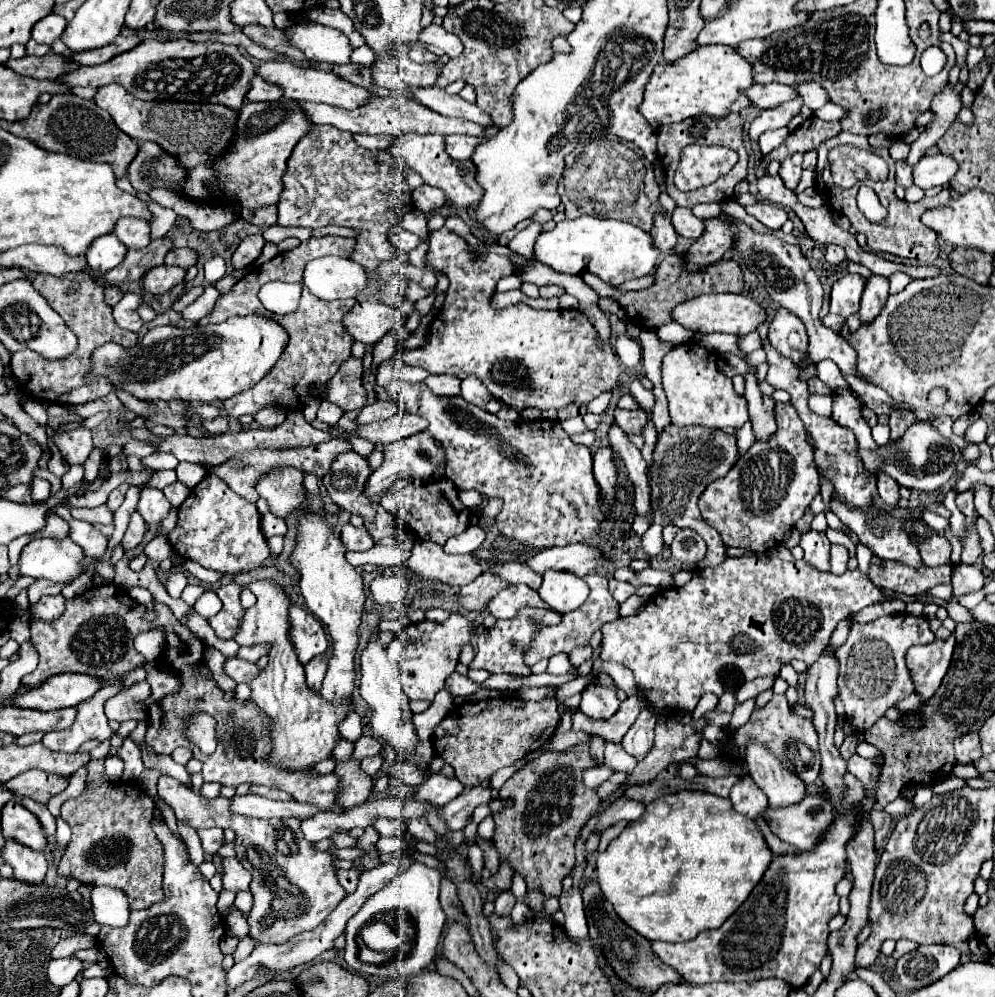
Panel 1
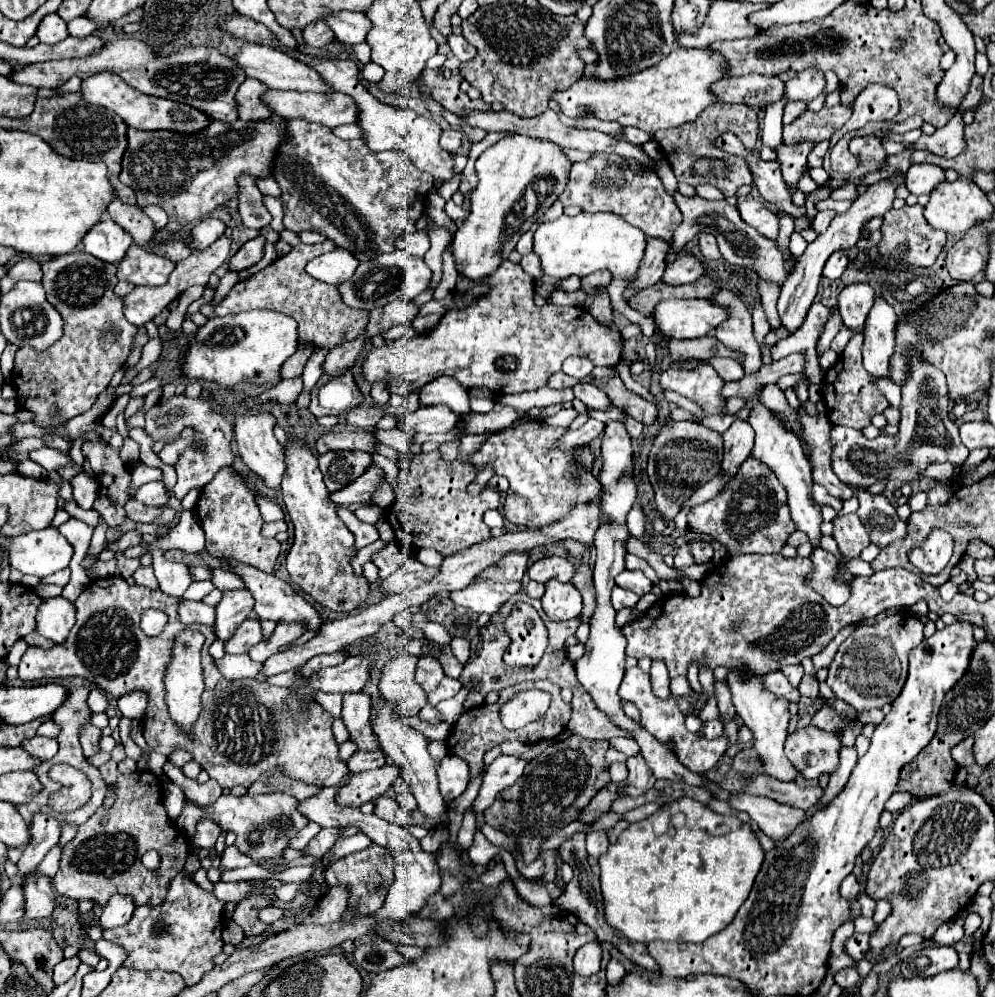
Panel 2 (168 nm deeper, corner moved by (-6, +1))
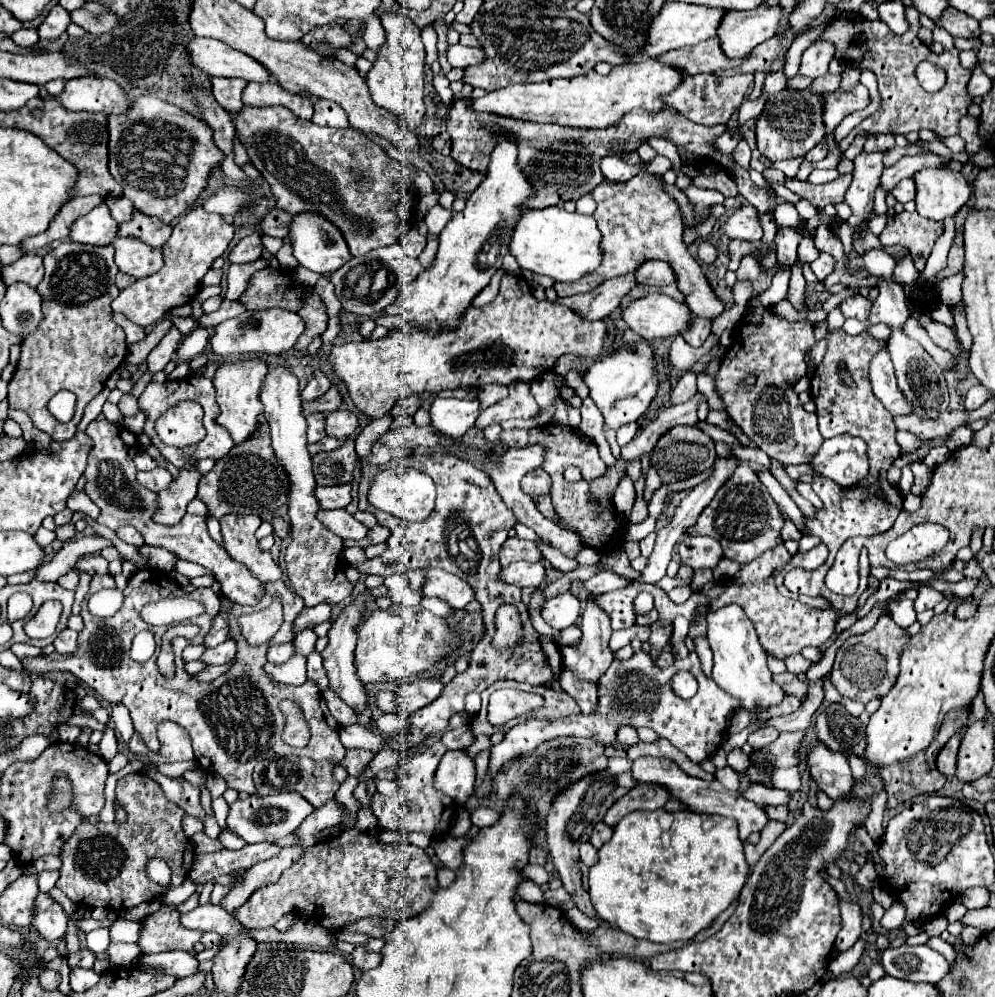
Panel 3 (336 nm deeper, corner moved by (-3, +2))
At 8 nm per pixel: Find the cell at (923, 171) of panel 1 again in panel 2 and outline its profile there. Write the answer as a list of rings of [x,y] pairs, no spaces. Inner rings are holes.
[[[912,165],[906,173],[906,189],[912,195],[924,195],[932,191],[944,179],[944,171],[936,165]]]

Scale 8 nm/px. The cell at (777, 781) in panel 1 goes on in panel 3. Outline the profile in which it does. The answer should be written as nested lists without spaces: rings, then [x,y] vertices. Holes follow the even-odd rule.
[[[737,604],[723,606],[717,612],[709,612],[707,622],[709,622],[707,640],[711,644],[715,662],[713,680],[717,682],[717,686],[721,686],[727,694],[737,698],[751,716],[757,716],[759,712],[765,712],[771,706],[781,704],[785,692],[773,680],[773,674],[767,666],[767,654],[761,650],[753,622],[747,618],[743,608]]]

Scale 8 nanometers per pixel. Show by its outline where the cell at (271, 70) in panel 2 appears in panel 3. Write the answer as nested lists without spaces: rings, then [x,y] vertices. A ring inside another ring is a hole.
[[[193,38],[187,44],[187,50],[191,52],[193,64],[211,76],[225,76],[225,78],[237,76],[237,78],[245,78],[247,82],[271,82],[273,80],[273,76],[261,62],[257,62],[245,52],[239,52],[227,46],[221,40]]]

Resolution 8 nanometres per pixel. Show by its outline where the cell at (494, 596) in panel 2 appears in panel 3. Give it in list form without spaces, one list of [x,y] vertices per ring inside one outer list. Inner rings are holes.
[[[429,568],[429,582],[425,582],[423,594],[439,598],[451,608],[465,608],[471,600],[475,600],[473,586],[441,568]]]

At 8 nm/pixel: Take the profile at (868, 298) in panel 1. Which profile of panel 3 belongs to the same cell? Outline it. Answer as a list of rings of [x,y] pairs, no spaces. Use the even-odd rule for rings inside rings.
[[[881,348],[869,366],[869,380],[873,386],[873,394],[883,402],[883,406],[893,414],[893,416],[907,416],[911,414],[909,402],[905,402],[905,396],[897,388],[895,372],[893,372],[893,362],[889,358],[889,350]]]

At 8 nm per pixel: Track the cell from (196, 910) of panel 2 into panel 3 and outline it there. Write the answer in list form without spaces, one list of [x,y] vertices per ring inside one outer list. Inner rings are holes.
[[[163,904],[155,914],[143,918],[141,936],[137,940],[141,954],[159,954],[169,950],[193,950],[201,940],[201,930],[181,926],[181,912],[175,904]]]

